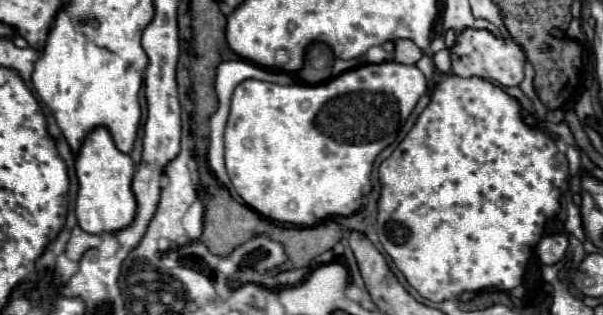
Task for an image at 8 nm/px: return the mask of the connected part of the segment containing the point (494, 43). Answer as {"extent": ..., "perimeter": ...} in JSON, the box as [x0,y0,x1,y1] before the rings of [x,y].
{"extent":[448,27,526,87],"perimeter":[[[466,27],[458,33],[454,47],[450,47],[448,51],[450,51],[450,59],[452,59],[452,73],[458,77],[482,77],[482,79],[490,79],[502,87],[520,85],[520,81],[524,79],[526,53],[510,37],[494,35],[488,29]]]}

